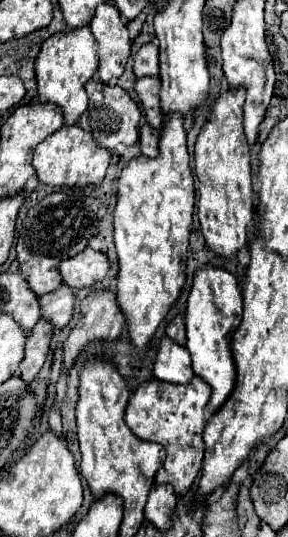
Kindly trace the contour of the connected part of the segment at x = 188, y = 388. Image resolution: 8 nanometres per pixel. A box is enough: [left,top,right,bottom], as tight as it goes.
[124,377,210,495]

